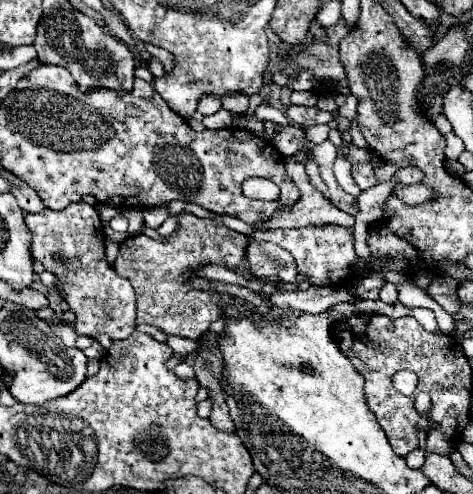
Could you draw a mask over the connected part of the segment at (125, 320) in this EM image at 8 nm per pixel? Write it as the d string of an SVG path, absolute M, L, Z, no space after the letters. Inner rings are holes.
M76 202L60 212L46 208L40 214L26 214L26 226L32 232L32 256L36 260L40 260L46 266L46 270L64 278L60 294L76 314L74 330L82 336L92 336L92 338L96 338L98 334L108 334L112 340L128 338L136 330L134 290L132 290L132 284L128 284L128 280L116 276L114 268L106 262L104 230L102 230L102 222L100 222L100 216L94 210L94 206L90 206L86 202Z

